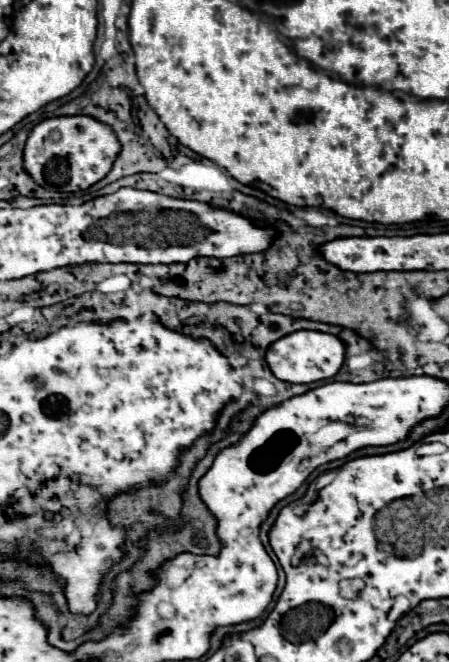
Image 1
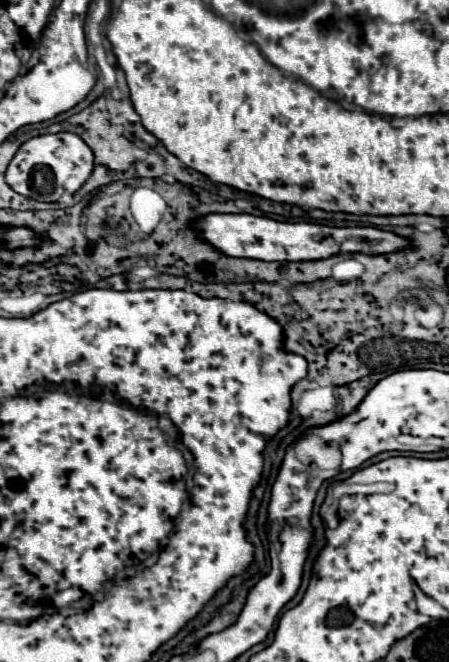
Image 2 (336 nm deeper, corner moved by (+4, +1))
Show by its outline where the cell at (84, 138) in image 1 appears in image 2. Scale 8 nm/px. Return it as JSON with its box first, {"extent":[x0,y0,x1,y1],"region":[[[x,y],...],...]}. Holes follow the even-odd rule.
{"extent":[6,133,94,201],"region":[[[74,133],[40,135],[26,141],[6,169],[6,183],[34,201],[58,201],[58,191],[76,193],[94,169],[92,149]],[[40,165],[40,167],[36,167]]]}

